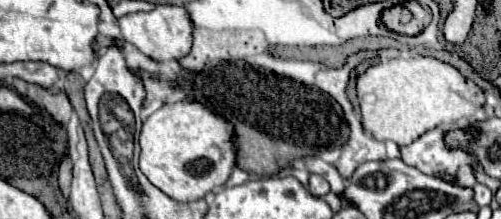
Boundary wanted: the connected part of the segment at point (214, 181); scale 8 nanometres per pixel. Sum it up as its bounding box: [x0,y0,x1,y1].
[139,100,237,202]

